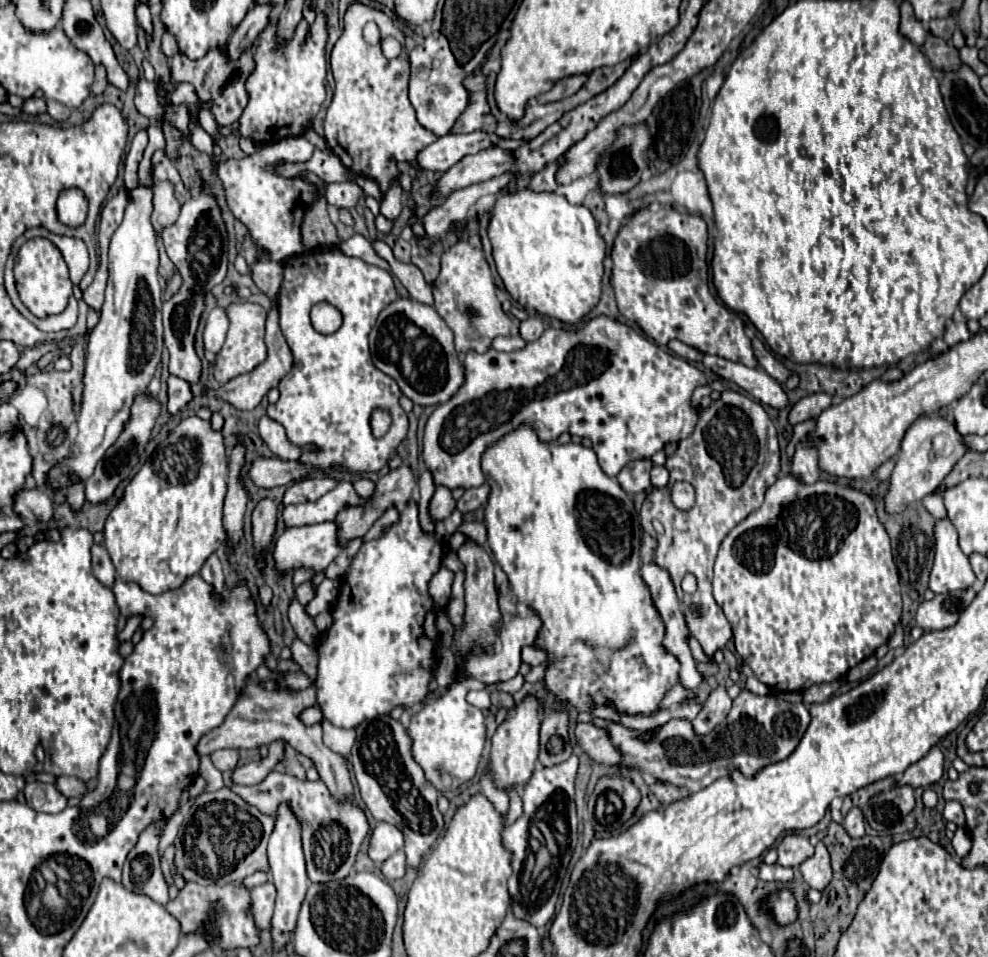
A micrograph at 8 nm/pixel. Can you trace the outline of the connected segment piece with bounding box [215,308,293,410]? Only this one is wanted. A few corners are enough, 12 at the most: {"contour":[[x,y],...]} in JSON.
{"contour":[[279,312],[267,316],[267,360],[215,392],[253,410],[291,370],[293,356]]}

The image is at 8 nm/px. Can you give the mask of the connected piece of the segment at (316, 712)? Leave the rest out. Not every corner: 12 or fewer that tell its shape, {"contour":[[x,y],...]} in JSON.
{"contour":[[305,708],[299,720],[305,726],[319,724],[323,714],[319,708]]}

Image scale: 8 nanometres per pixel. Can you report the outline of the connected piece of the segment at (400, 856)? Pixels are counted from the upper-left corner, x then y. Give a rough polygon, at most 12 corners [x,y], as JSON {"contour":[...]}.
{"contour":[[399,850],[381,866],[387,880],[405,876],[405,852]]}

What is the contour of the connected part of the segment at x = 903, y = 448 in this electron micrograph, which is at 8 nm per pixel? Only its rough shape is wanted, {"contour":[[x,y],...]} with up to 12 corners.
{"contour":[[947,418],[905,432],[887,514],[921,502],[967,452]]}

